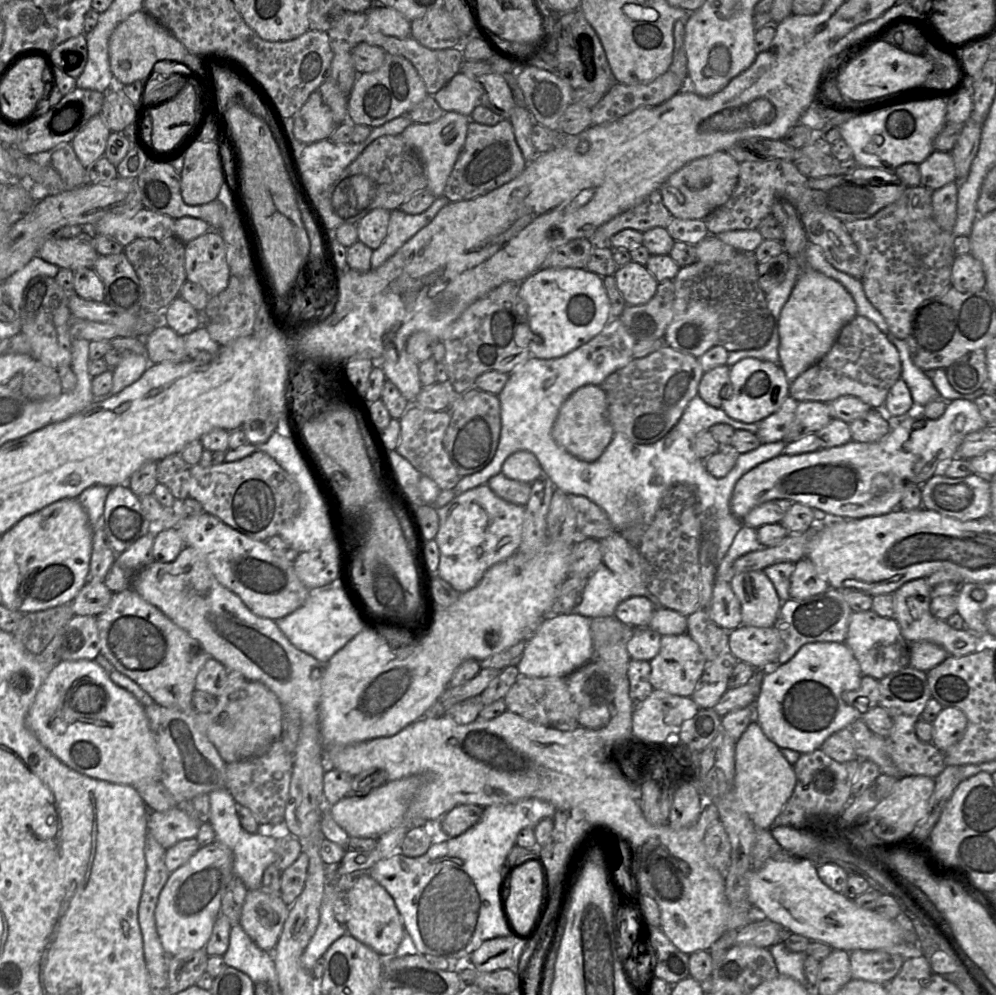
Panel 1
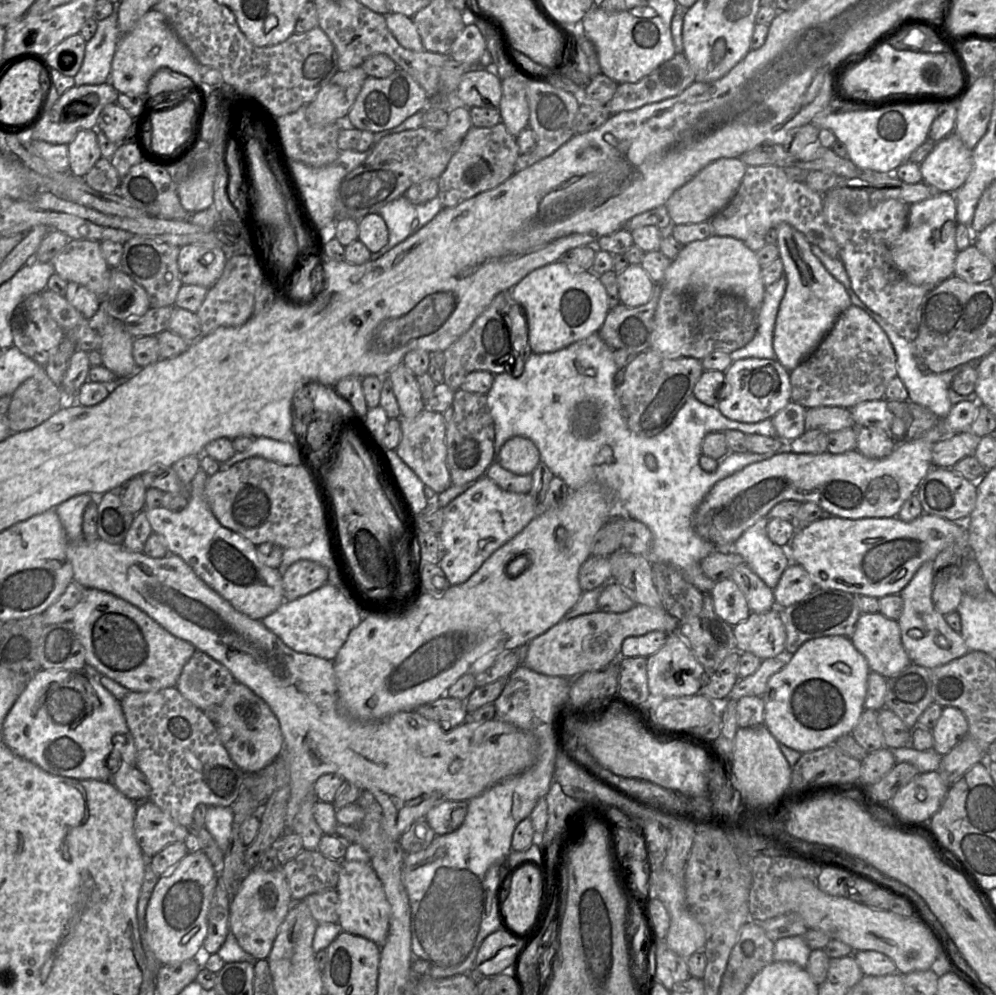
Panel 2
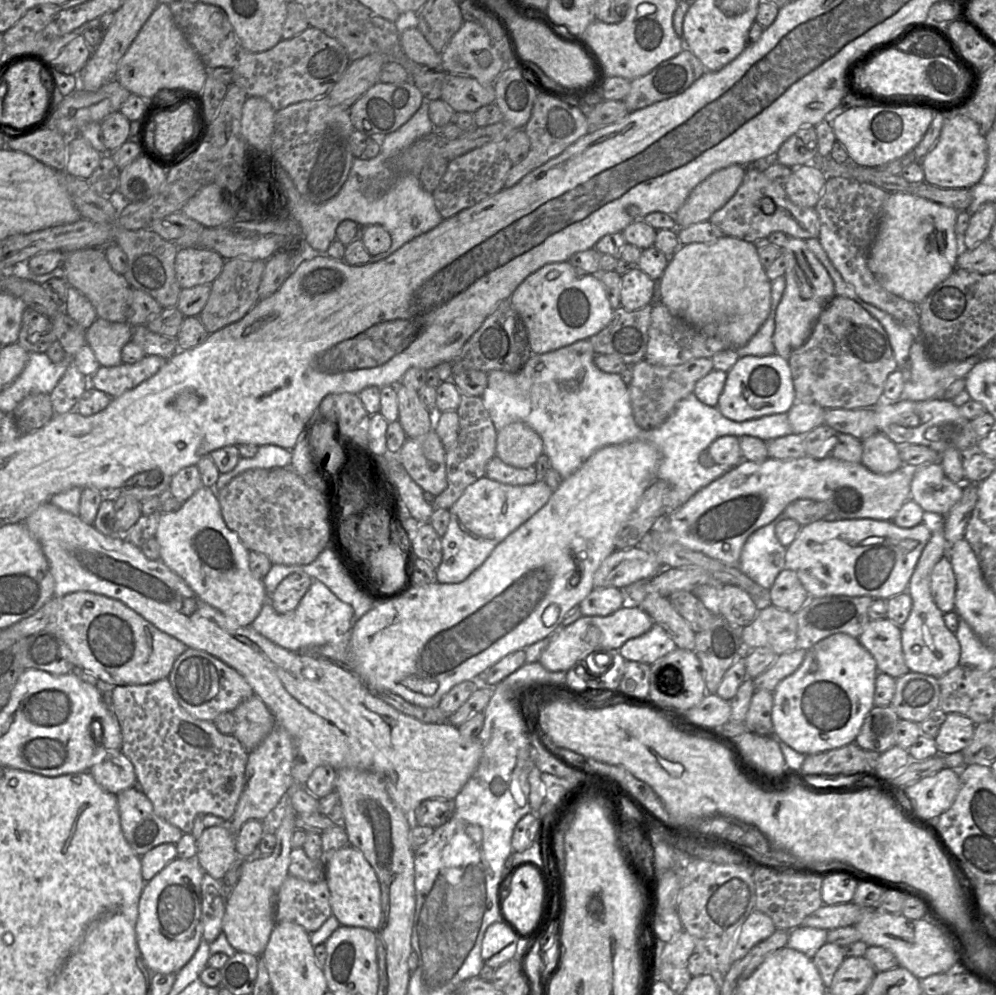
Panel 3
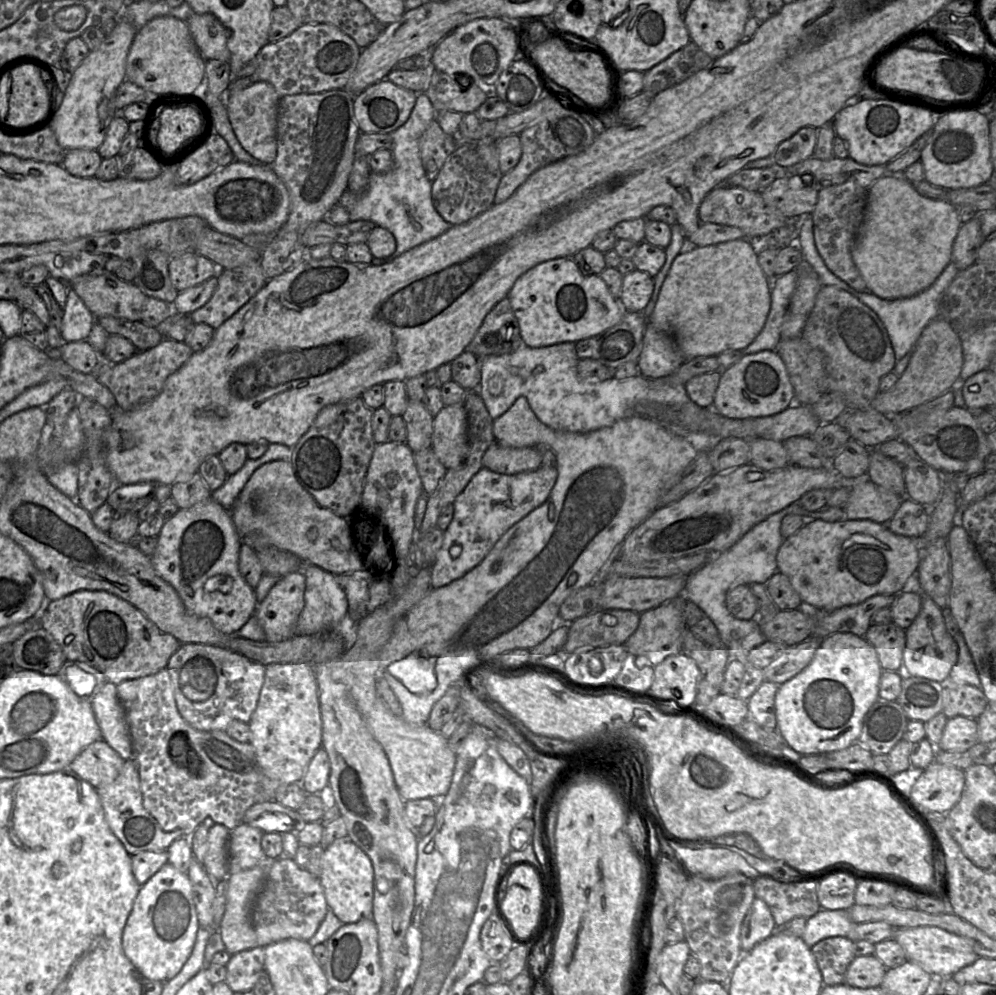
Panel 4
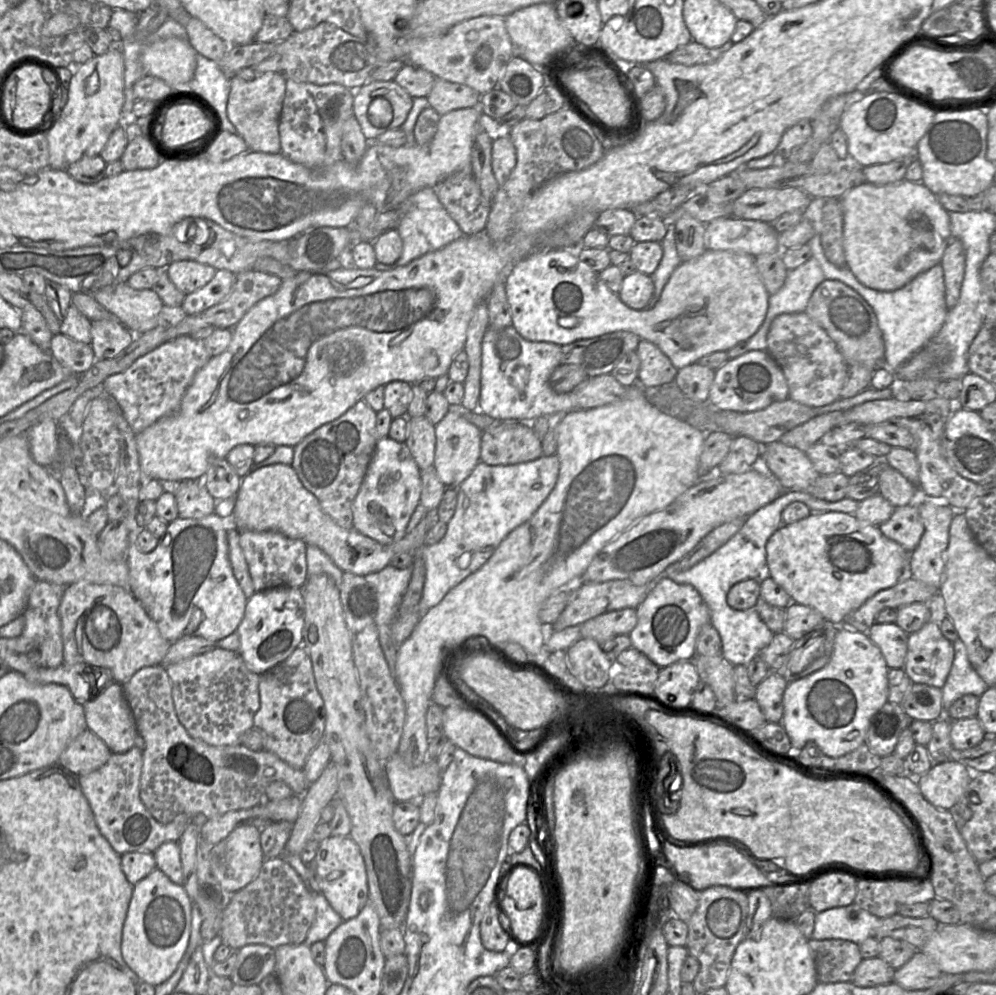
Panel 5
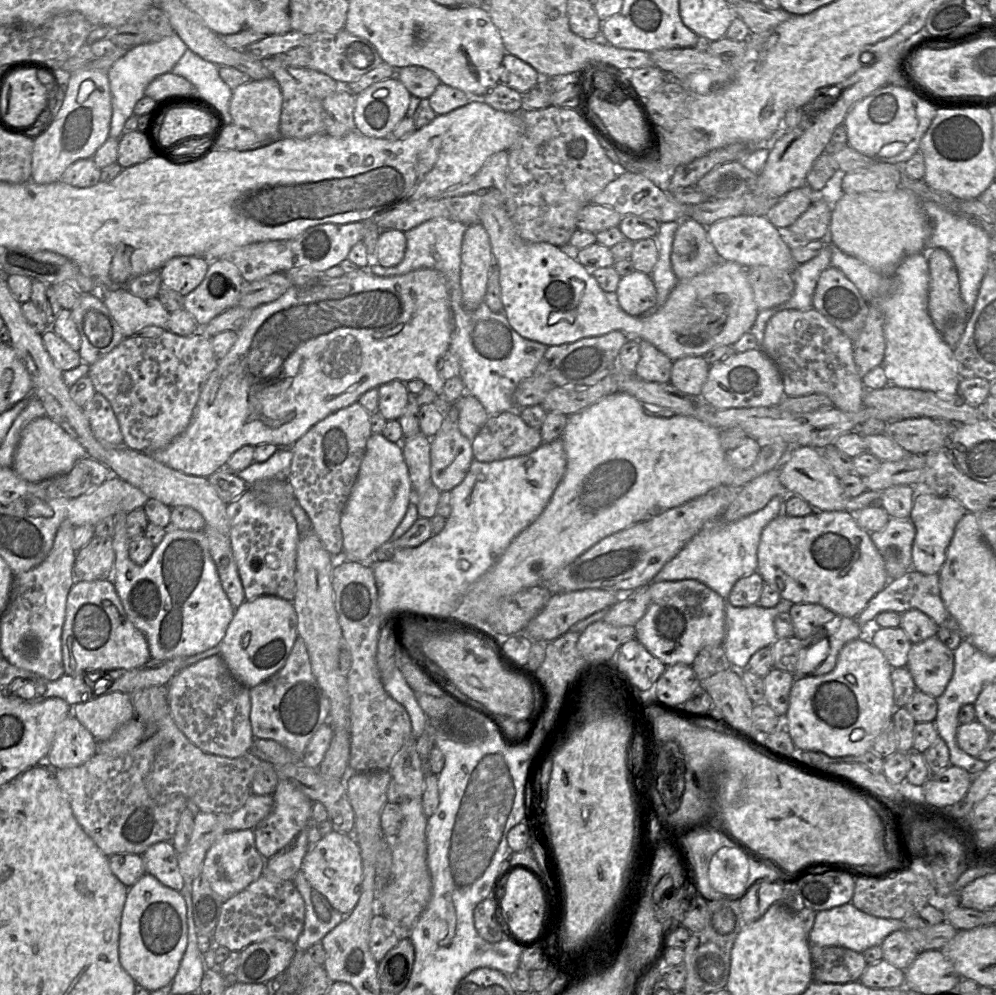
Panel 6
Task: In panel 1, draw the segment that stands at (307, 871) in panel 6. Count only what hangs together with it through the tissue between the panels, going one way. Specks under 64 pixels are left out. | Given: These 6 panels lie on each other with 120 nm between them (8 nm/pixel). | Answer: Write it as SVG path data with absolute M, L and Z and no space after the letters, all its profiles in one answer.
M367 872L355 876L354 884L347 891L348 912L344 924L348 934L367 945L384 958L403 956L413 949L406 937L404 924L391 895Z

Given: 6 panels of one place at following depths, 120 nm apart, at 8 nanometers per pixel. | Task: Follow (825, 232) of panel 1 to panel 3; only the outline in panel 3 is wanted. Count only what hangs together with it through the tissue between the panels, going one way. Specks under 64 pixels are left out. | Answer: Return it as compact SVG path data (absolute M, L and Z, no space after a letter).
M747 167L743 181L733 197L720 209L715 211L709 221L717 226L724 236L733 236L747 242L768 238L774 232L784 232L789 237L799 239L818 238L820 232L819 217L813 208L795 205L787 196L784 186L768 179L760 167Z

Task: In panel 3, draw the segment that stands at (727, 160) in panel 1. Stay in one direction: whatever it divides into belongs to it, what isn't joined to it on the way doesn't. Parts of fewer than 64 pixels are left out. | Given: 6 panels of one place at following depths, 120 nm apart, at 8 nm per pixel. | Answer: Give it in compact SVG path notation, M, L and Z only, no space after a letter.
M733 164L712 173L699 183L674 214L677 228L709 220L736 193L746 169L745 166Z

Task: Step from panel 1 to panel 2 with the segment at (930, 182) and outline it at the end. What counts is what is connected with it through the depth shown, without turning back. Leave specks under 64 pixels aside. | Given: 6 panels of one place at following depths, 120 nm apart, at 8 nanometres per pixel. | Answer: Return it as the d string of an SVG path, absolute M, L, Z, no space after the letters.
M954 132L937 142L920 163L923 182L937 192L955 193L967 180L973 167L973 150Z

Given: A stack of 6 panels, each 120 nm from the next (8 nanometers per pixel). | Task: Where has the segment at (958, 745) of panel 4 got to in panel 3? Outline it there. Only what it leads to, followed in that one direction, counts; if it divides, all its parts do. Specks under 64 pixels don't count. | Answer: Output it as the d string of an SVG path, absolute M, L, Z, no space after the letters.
M948 713L935 737L938 754L952 754L966 748L976 724L959 713Z

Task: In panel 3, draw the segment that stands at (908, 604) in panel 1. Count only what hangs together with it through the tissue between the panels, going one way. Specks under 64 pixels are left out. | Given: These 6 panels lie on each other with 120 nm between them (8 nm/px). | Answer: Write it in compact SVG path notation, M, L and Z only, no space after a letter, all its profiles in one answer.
M944 518L932 519L931 537L922 551L906 592L912 598L912 609L901 625L902 650L905 664L911 672L940 678L959 664L961 647L955 633L944 623L944 613L937 607L930 589L930 578L934 566L947 555L944 536Z

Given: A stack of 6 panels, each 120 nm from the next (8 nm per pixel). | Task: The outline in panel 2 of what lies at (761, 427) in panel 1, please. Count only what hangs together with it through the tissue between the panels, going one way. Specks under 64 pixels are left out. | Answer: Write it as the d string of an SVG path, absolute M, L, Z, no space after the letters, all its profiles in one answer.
M790 401L782 410L772 418L776 430L776 437L783 442L790 442L801 436L805 431L806 408Z

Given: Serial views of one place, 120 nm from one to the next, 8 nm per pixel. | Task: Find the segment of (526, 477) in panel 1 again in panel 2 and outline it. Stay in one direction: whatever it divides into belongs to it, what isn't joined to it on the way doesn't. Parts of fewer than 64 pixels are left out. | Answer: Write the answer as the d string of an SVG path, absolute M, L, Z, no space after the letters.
M514 436L501 446L496 462L514 474L531 474L540 462L540 453L529 438Z

